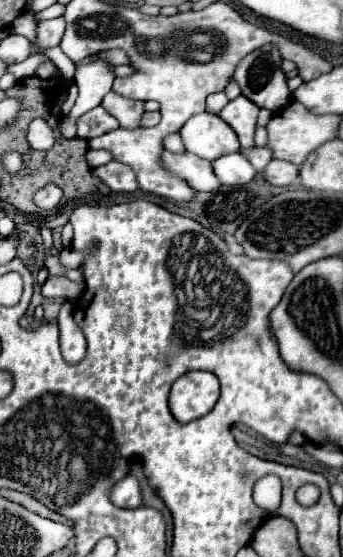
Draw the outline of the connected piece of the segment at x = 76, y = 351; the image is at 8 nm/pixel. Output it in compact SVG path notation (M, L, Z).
M65 301L61 311L59 311L59 341L61 341L61 353L65 357L67 363L77 363L81 361L81 357L85 357L85 349L87 349L87 343L85 343L85 337L79 329L79 325L73 321L73 315L71 315L71 301Z

